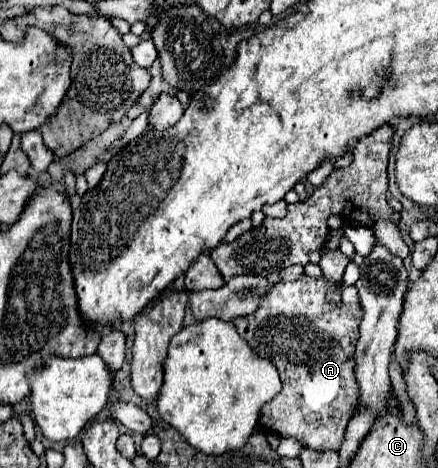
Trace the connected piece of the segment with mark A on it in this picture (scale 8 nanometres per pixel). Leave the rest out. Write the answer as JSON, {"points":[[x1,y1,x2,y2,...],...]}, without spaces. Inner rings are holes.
{"points":[[302,276,294,282,276,282,254,314,232,320,252,350,272,360,280,372,280,394,260,410,260,426,266,432,292,436,314,450,340,448,346,424,358,404,354,346,360,318,362,310,354,286,344,286,342,282,332,286,324,276],[330,288,340,290,340,304,326,300]]}

